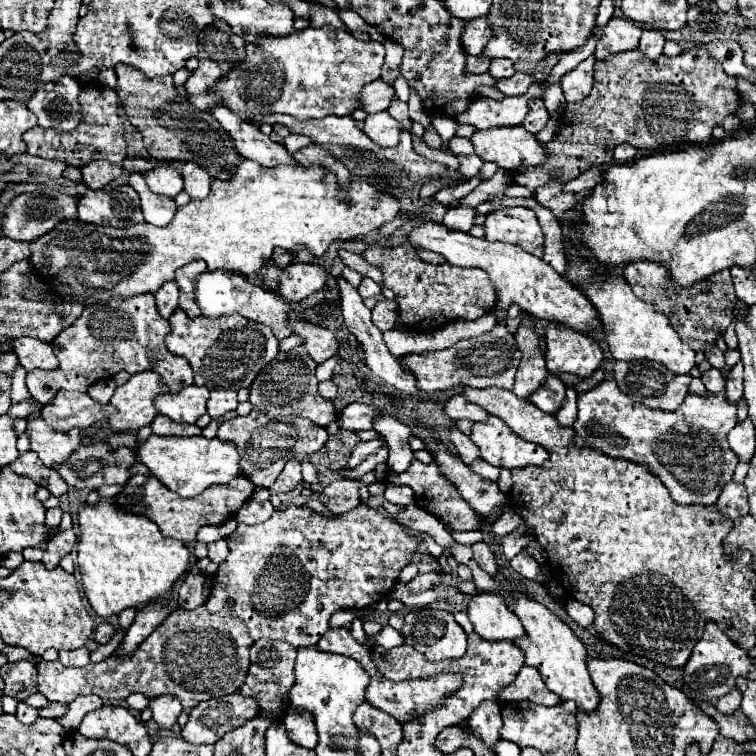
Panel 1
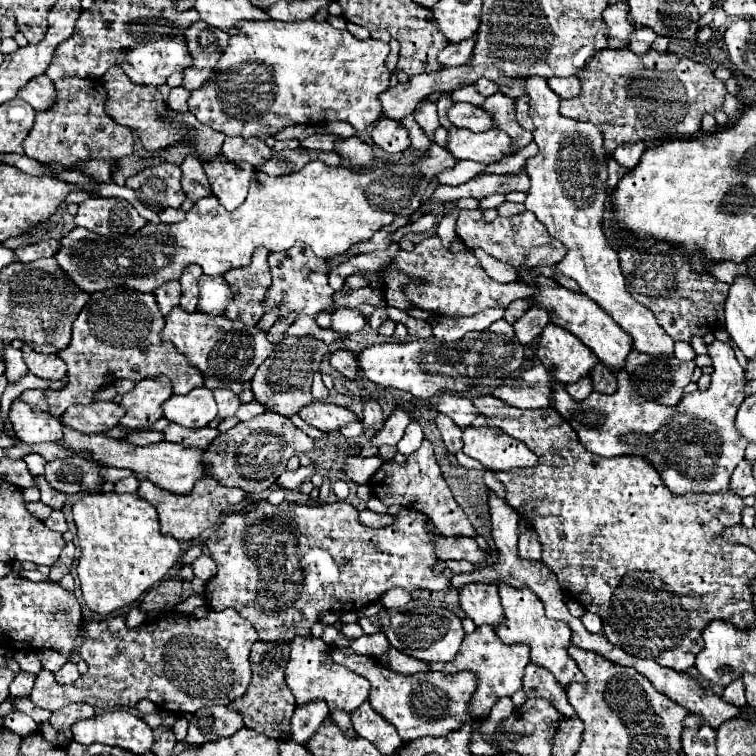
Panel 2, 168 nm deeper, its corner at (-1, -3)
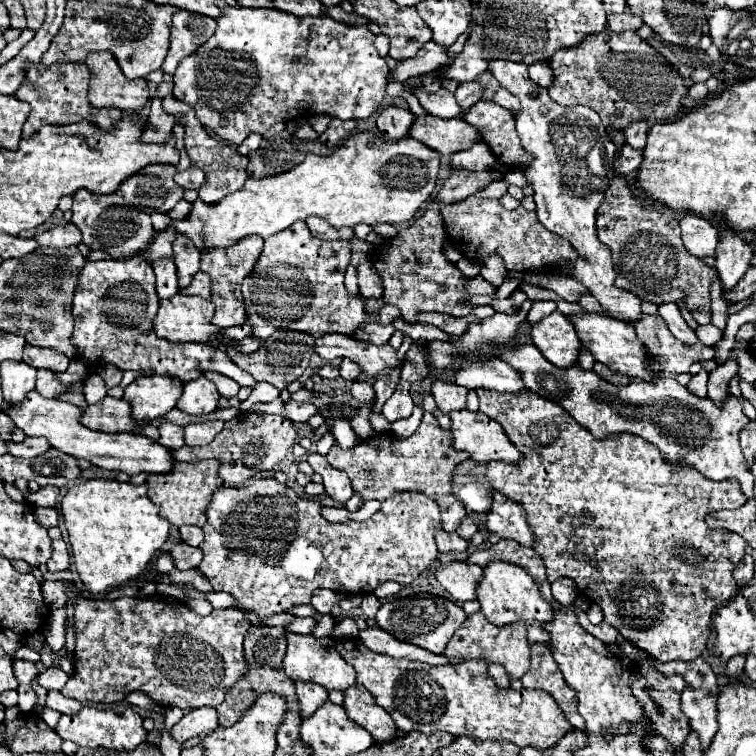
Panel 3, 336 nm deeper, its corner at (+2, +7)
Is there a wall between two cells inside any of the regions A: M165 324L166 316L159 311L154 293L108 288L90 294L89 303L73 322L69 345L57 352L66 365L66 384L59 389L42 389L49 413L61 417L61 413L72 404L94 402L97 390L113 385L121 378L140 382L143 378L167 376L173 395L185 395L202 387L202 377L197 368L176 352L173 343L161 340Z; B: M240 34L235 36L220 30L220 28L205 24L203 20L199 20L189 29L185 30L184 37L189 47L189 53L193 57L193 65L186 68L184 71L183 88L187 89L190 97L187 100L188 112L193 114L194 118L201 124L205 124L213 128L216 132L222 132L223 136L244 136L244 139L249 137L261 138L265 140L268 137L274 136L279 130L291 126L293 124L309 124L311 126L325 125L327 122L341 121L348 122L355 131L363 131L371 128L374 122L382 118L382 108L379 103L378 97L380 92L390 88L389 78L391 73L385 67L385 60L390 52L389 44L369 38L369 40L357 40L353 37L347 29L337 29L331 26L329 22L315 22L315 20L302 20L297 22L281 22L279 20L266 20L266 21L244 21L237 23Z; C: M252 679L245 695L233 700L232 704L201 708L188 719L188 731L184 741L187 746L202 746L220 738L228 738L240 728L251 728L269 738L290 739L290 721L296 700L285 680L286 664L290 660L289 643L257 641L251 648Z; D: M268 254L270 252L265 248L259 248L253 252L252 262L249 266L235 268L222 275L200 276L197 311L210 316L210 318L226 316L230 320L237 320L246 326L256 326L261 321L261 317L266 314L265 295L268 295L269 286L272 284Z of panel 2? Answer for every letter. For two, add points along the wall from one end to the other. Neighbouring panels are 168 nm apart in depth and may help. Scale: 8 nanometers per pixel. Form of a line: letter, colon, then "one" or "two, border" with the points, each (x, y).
A: one
B: two, border (231, 36), (215, 64), (213, 73), (202, 85), (189, 92)
C: two, border (229, 705), (240, 715), (245, 726)
D: two, border (222, 274), (232, 294), (232, 298), (224, 310), (224, 315)

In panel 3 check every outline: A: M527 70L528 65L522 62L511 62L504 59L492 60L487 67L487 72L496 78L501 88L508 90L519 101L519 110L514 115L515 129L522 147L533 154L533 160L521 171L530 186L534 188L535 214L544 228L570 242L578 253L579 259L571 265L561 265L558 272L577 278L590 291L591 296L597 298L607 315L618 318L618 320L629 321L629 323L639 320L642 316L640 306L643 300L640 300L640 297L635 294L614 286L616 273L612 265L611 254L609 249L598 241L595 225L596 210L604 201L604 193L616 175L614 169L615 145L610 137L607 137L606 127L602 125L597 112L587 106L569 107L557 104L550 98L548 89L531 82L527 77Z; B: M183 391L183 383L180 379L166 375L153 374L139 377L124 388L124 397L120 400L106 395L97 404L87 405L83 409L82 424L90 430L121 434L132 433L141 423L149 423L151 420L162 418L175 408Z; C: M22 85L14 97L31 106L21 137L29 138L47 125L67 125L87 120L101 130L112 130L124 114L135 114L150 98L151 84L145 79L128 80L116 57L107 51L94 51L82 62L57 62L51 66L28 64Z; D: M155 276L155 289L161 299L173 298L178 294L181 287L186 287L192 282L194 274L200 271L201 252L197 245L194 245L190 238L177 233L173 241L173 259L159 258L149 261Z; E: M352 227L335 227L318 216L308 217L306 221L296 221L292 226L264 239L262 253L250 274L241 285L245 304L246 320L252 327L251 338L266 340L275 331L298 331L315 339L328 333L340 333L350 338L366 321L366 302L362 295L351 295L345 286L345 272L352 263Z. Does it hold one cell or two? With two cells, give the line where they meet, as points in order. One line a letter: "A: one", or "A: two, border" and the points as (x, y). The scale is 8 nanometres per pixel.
A: one
B: two, border (123, 399), (129, 403), (132, 416), (141, 422)
C: two, border (82, 63), (89, 72), (89, 103), (99, 108), (118, 107), (124, 113)
D: two, border (173, 259), (177, 282), (180, 287)
E: two, border (306, 221), (305, 223), (309, 231), (315, 237), (324, 240), (344, 239), (350, 242)

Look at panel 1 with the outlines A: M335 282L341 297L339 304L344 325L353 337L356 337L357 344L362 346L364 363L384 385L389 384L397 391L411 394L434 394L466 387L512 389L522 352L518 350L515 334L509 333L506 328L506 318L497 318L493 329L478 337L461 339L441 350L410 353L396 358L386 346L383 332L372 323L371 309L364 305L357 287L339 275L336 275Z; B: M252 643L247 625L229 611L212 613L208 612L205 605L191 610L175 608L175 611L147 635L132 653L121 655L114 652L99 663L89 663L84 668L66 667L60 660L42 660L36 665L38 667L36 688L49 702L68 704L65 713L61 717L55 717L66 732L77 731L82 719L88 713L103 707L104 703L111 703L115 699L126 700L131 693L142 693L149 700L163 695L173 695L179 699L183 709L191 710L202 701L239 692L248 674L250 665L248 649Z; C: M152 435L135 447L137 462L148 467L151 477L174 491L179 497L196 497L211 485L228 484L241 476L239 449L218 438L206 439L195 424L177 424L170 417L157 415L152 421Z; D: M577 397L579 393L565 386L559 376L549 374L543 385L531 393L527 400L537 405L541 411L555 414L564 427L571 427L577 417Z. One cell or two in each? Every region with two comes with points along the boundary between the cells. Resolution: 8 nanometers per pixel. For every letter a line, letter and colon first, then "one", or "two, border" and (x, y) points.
A: two, border (399, 358), (398, 361), (415, 378), (415, 384), (420, 391)
B: two, border (104, 702), (97, 695), (91, 693), (77, 696), (68, 704)
C: two, border (152, 434), (155, 433), (162, 436), (201, 436)
D: two, border (567, 386), (564, 391), (564, 400), (555, 414)

